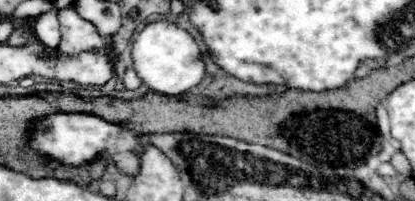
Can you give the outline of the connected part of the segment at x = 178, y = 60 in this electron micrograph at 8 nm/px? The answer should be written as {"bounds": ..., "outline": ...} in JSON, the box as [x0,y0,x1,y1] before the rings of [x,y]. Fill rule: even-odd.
{"bounds":[131,21,205,95],"outline":[[[171,21],[149,23],[135,39],[131,57],[133,57],[133,67],[137,77],[149,89],[161,95],[181,95],[187,89],[195,87],[205,73],[205,65],[203,65],[197,41]]]}

